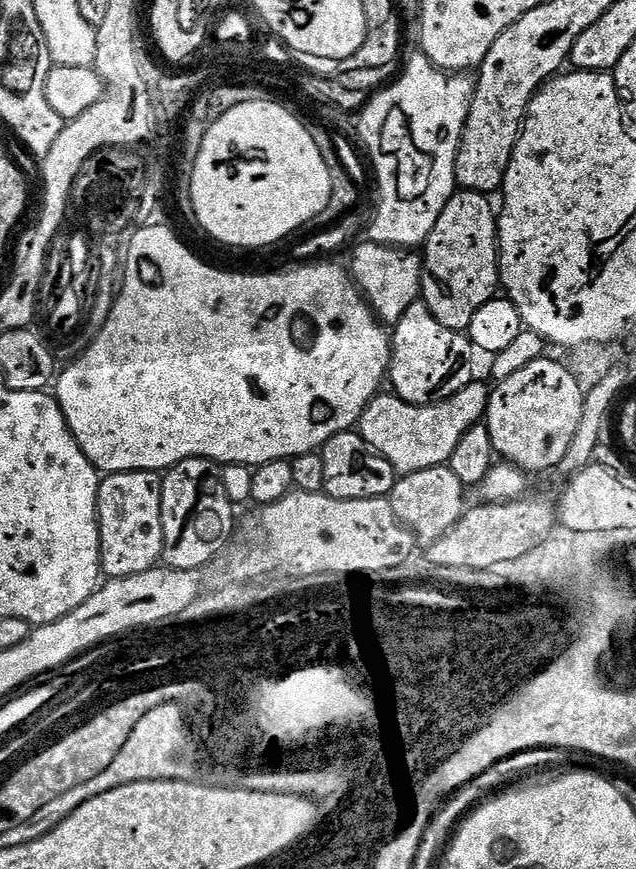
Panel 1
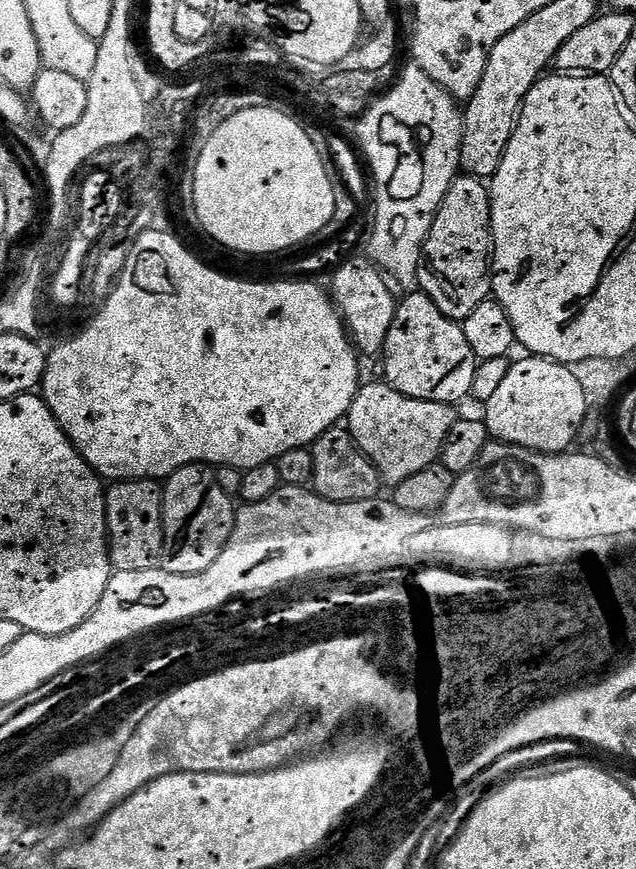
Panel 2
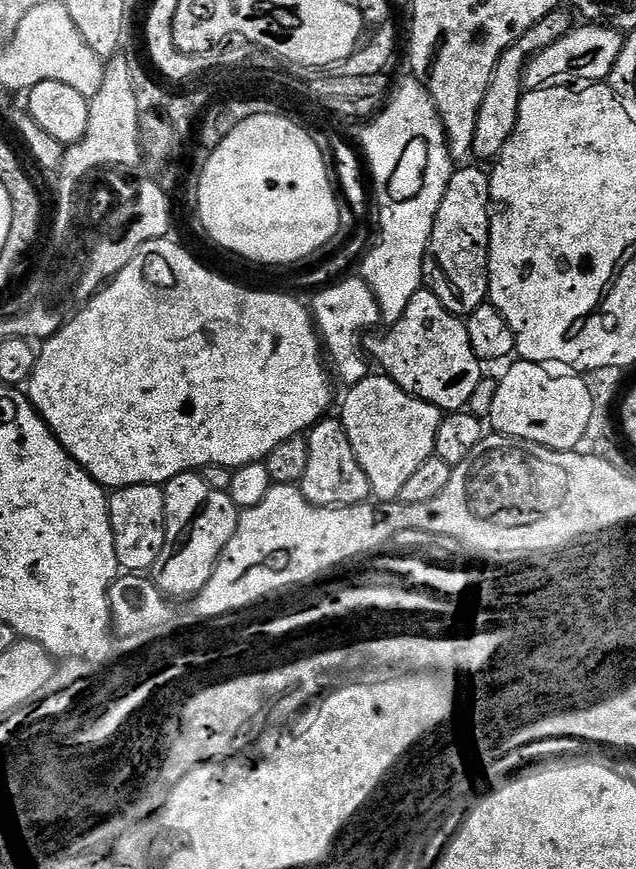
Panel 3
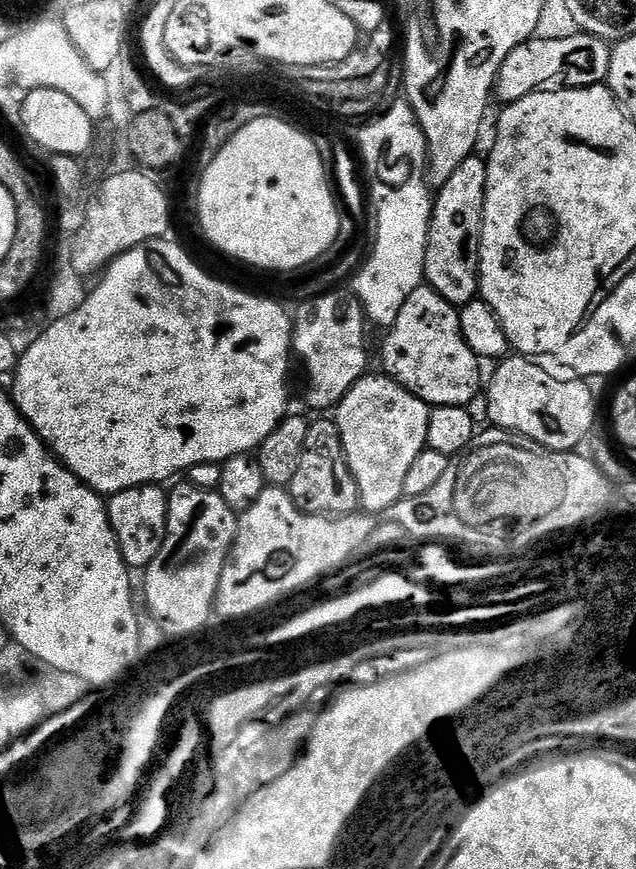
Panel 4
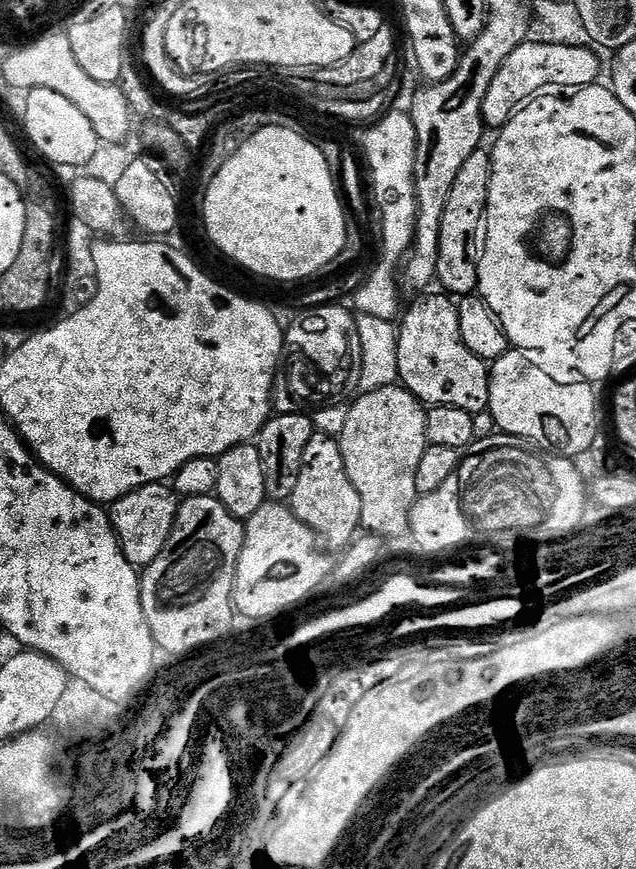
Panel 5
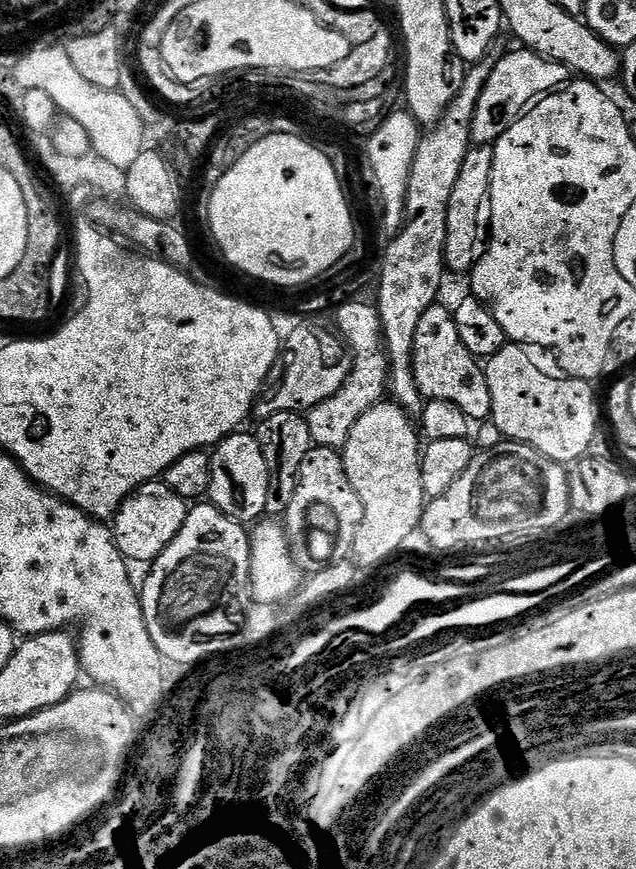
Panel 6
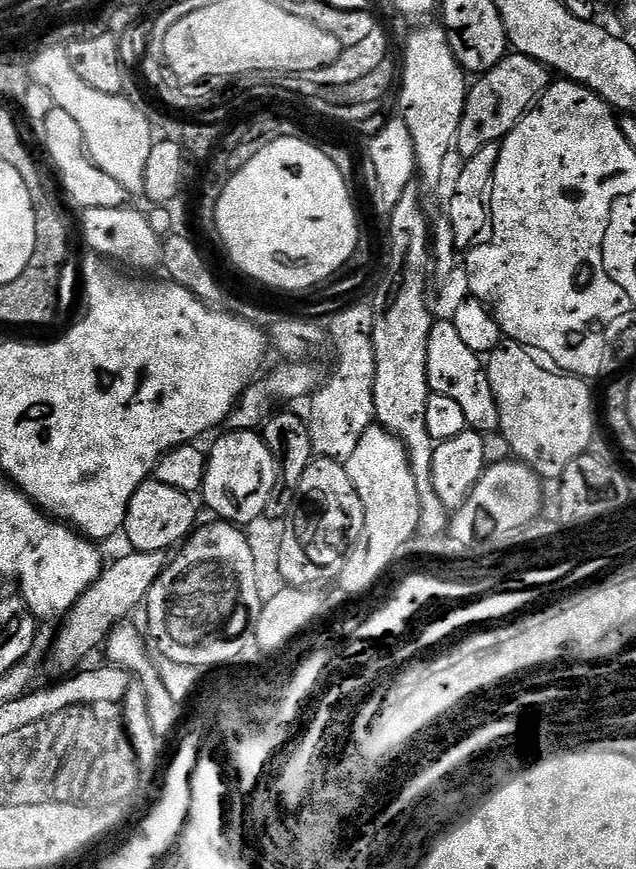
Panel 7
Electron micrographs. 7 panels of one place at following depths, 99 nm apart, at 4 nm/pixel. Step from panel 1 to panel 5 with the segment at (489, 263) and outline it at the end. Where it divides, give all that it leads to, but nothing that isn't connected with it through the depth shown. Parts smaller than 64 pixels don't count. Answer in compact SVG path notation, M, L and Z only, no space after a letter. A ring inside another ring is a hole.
M481 150L470 154L470 158L466 158L461 172L458 173L458 178L454 178L454 187L450 190L450 198L446 202L446 214L442 214L436 280L445 288L441 288L445 293L456 298L473 295L478 288L480 254L484 251L484 239L487 234L486 218L491 173L492 157L487 151Z

